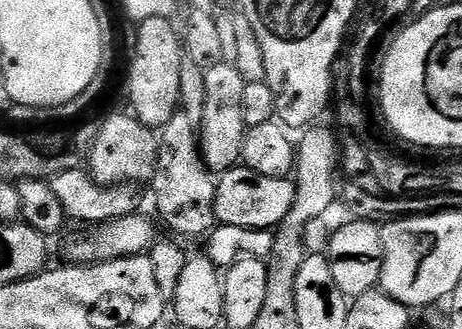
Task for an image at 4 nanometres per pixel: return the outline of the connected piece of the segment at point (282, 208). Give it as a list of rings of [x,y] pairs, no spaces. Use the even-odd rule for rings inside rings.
[[[238,165],[233,170],[224,172],[216,186],[214,209],[220,224],[239,225],[264,231],[281,226],[287,213],[291,213],[291,205],[297,192],[297,184],[292,178],[263,177],[263,173],[255,173],[244,165]]]

